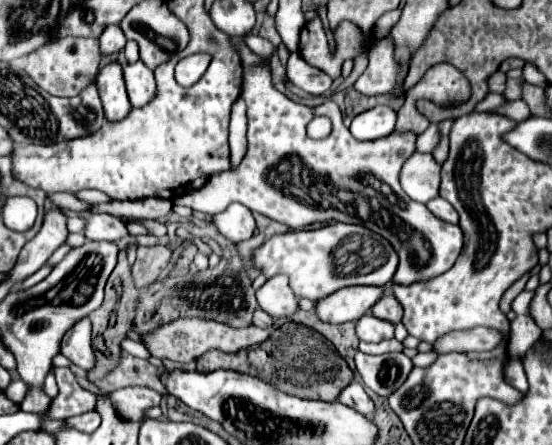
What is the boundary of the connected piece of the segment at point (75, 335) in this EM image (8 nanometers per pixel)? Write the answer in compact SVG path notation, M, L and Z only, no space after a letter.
M84 317L80 321L74 323L74 327L70 331L66 331L62 345L60 345L60 353L66 355L74 365L90 371L94 367L94 353L92 353L92 345L90 345L90 319Z

